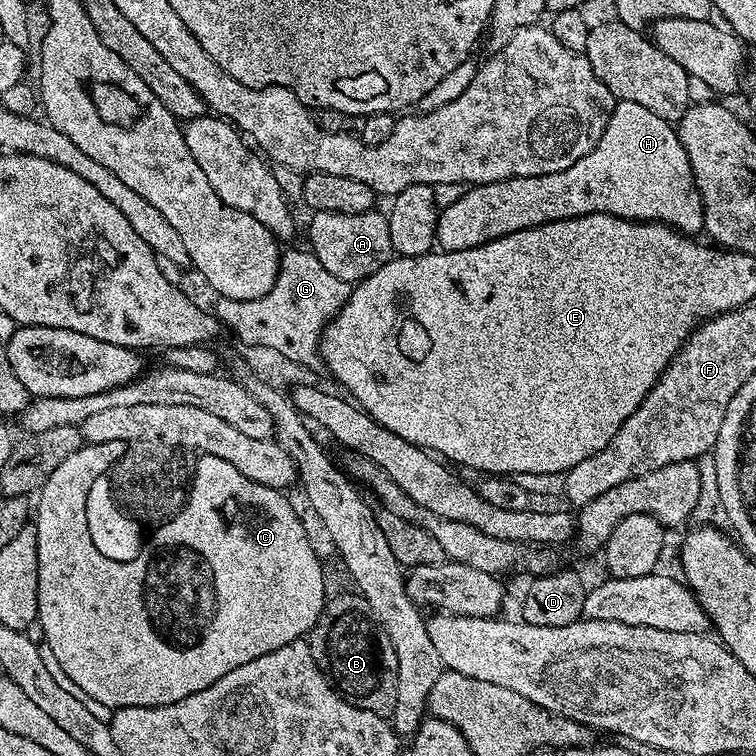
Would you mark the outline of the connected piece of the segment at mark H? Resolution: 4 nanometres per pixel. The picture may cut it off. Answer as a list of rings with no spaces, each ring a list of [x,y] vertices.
[[[619,101],[610,114],[610,122],[606,122],[606,130],[602,130],[602,138],[598,138],[598,146],[590,150],[586,158],[578,158],[574,166],[566,166],[566,170],[558,170],[554,174],[519,176],[477,184],[463,194],[458,202],[441,207],[435,243],[446,252],[470,250],[518,230],[595,212],[620,216],[624,220],[659,222],[685,234],[696,234],[696,231],[699,233],[703,229],[704,203],[696,189],[690,158],[682,146],[677,129],[669,121],[658,118],[658,114],[646,110],[646,106],[638,106],[638,102]]]

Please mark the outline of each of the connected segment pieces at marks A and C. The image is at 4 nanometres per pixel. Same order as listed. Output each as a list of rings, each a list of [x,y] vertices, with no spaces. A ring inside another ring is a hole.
[[[380,210],[362,214],[330,214],[317,212],[308,224],[310,251],[342,282],[355,286],[374,270],[381,268],[386,261],[393,259],[394,251],[390,240],[390,226],[387,215]]]
[[[122,442],[84,444],[54,470],[54,474],[38,492],[40,501],[37,499],[34,504],[34,523],[38,530],[38,628],[44,631],[43,643],[46,648],[48,643],[47,651],[50,656],[52,651],[51,659],[54,664],[56,659],[57,664],[55,667],[60,667],[89,701],[97,700],[102,707],[108,708],[107,710],[157,708],[185,700],[190,694],[198,694],[206,690],[206,686],[230,674],[230,670],[238,670],[238,666],[246,666],[246,662],[262,658],[262,654],[270,654],[290,642],[307,637],[326,603],[324,568],[320,565],[323,563],[312,548],[310,532],[304,529],[303,522],[296,517],[291,502],[284,497],[285,493],[281,489],[262,486],[246,478],[241,472],[234,470],[230,462],[217,456],[201,455],[200,480],[194,490],[192,505],[180,515],[179,520],[160,526],[160,537],[156,541],[152,540],[147,552],[134,558],[132,562],[125,563],[109,563],[97,555],[86,528],[85,503],[93,479],[98,478],[98,474],[103,474],[105,469],[109,469],[117,457],[121,457],[123,445]]]

